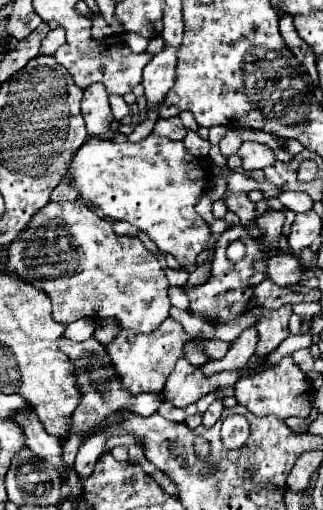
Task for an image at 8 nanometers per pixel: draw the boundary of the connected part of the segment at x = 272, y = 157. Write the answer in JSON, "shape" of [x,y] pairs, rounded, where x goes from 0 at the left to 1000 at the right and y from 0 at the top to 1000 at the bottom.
{"shape":[[[755,276],[737,304],[749,312],[755,331],[817,331],[842,316],[854,316],[854,300],[830,284],[793,276]]]}

